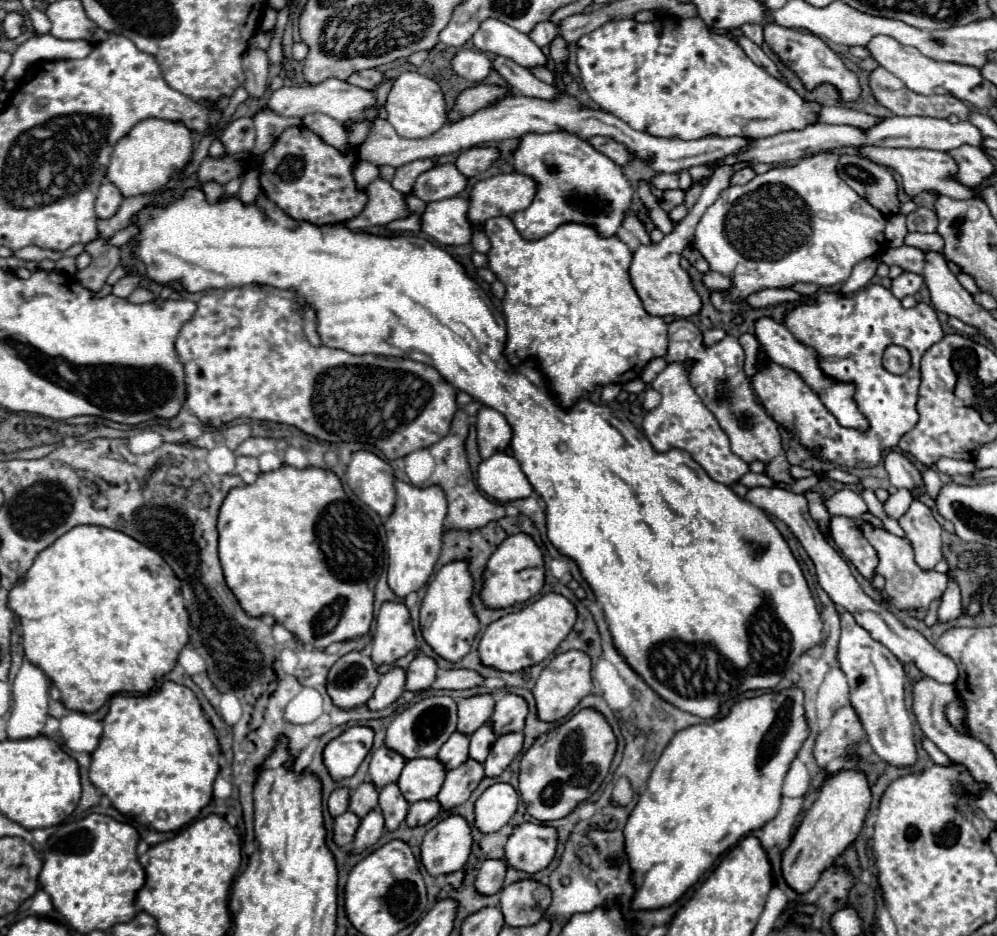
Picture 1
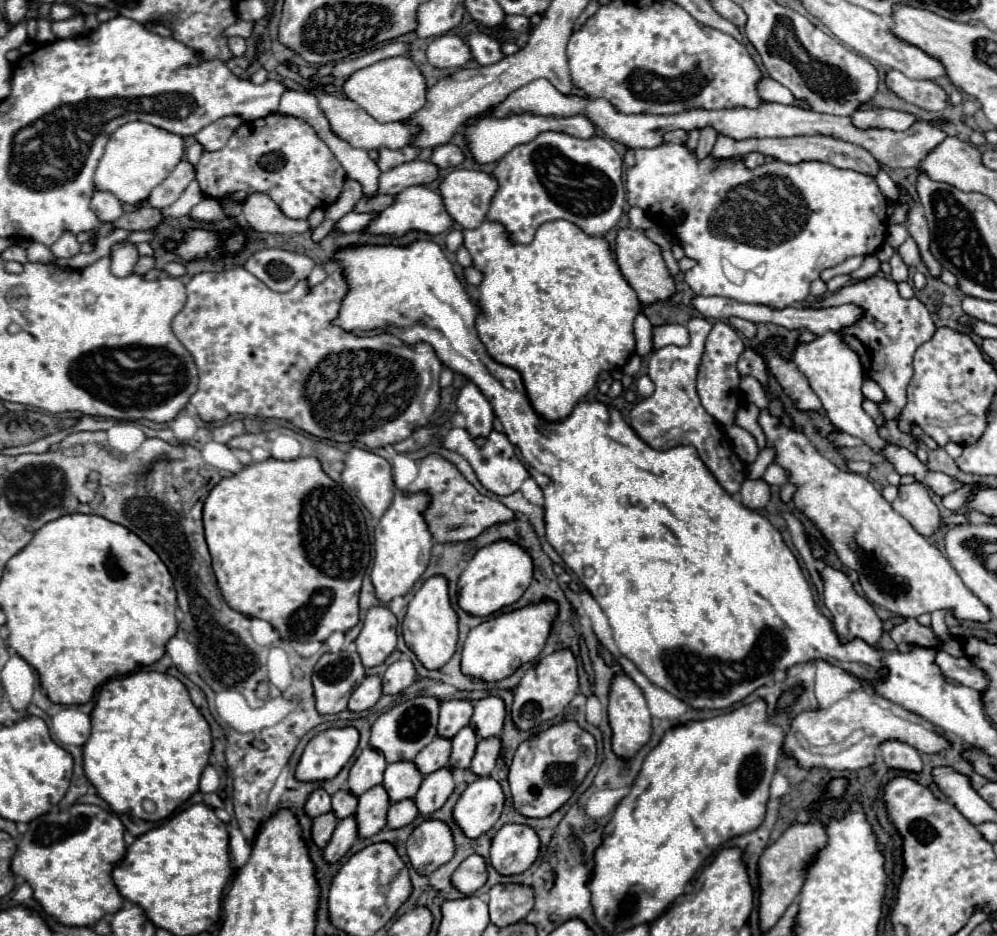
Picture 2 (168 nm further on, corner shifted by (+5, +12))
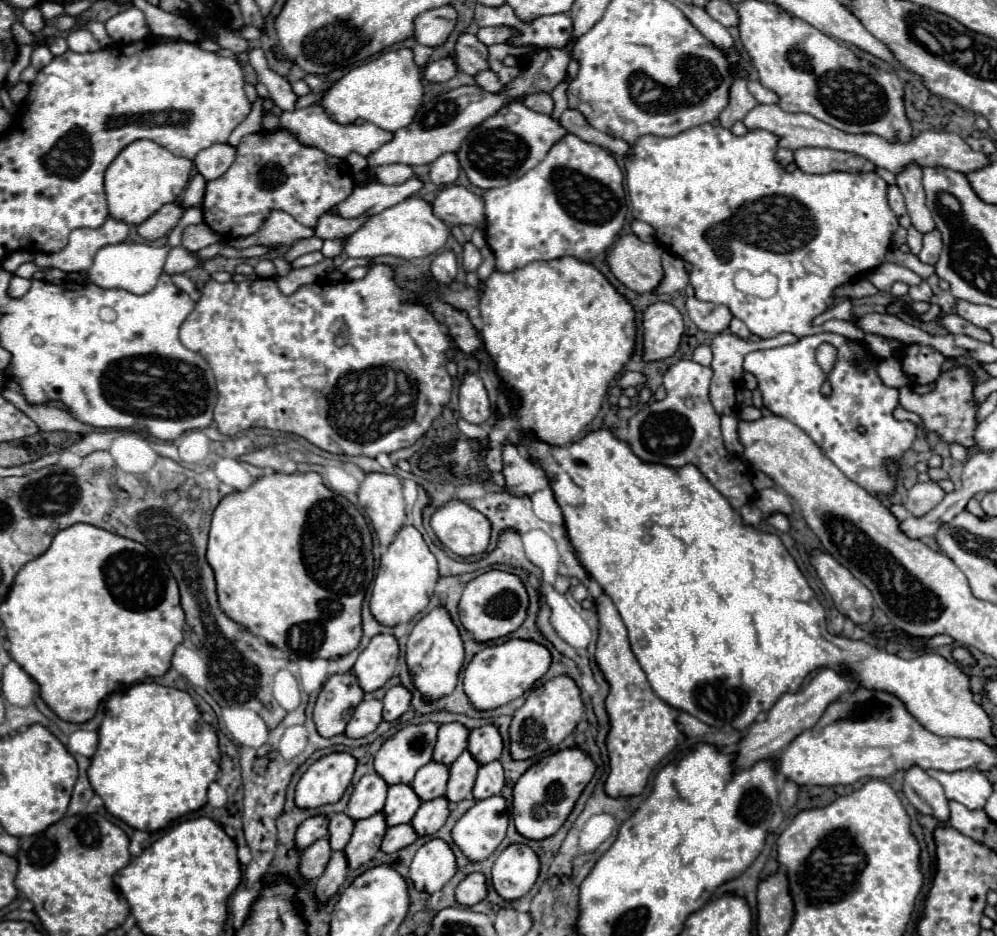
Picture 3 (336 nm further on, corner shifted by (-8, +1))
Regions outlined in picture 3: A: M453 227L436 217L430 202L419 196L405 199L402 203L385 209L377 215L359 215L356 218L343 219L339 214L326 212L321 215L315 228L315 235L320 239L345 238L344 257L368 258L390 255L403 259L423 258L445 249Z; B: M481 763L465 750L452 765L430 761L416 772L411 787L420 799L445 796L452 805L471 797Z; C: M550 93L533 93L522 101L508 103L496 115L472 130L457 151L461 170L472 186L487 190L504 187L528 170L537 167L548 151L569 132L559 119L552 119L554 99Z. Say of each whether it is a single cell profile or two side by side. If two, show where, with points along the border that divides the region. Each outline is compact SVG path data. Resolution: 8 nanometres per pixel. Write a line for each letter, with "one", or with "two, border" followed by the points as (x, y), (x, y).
A: two, border (369, 216), (363, 225), (345, 238)
B: two, border (449, 765), (447, 784), (444, 788), (445, 795)
C: two, border (522, 100), (533, 110), (549, 115)

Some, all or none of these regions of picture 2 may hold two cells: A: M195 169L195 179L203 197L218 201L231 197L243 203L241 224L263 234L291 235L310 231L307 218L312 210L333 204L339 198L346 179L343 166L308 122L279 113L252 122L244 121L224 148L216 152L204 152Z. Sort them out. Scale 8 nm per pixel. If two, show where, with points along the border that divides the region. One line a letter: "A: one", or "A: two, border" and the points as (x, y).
A: two, border (244, 203), (253, 192), (261, 191), (289, 217), (306, 219)

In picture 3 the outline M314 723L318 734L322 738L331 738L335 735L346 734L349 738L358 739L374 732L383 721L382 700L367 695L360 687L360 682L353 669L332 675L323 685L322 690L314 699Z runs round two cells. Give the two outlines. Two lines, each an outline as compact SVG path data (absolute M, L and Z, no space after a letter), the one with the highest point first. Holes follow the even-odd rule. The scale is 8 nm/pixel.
M353 669L332 675L314 699L313 722L318 734L322 738L345 734L351 715L366 696Z
M367 695L364 701L356 706L351 717L352 719L345 729L345 734L354 739L367 736L372 731L374 732L383 721L382 700L379 701L374 696Z

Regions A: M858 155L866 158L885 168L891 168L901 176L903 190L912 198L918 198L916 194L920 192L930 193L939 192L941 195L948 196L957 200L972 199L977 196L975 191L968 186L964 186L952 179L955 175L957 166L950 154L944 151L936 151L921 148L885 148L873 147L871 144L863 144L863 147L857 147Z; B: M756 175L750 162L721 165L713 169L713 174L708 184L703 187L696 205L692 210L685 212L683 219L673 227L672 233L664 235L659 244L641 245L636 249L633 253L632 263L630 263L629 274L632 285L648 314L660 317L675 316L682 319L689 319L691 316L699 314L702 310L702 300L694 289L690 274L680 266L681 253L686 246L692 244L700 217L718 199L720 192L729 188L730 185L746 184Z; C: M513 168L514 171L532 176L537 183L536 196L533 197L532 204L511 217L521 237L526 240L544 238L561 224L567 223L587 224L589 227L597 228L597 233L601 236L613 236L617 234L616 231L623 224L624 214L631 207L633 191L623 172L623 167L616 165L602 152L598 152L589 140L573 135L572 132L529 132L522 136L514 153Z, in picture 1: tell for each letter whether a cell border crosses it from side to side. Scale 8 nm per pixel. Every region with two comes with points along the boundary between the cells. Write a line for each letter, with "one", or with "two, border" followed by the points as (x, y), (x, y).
A: one
B: two, border (749, 164), (739, 167), (729, 177), (728, 181), (731, 184)
C: one

